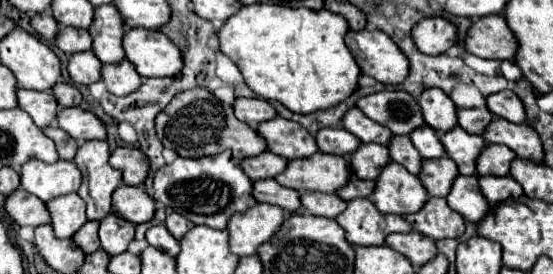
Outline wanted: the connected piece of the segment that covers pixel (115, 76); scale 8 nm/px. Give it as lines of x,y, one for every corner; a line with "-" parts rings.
127,59
115,65
103,65
101,75
103,75
101,77
103,83
107,85
107,91
113,95
133,93
143,83
143,77
137,73
135,65
131,65
131,61

